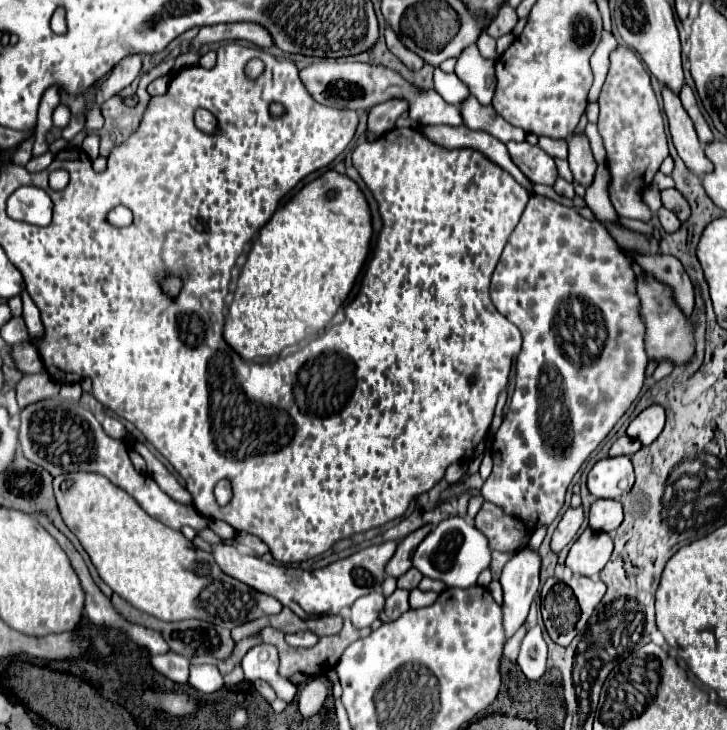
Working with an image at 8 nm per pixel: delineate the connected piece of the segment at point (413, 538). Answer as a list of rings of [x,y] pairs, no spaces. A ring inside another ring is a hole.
[[[425,524],[423,528],[411,532],[407,538],[403,538],[397,544],[397,552],[393,554],[393,558],[387,564],[387,574],[393,578],[399,578],[401,574],[405,574],[411,566],[413,566],[413,552],[415,548],[421,544],[421,540],[433,530],[433,524]]]

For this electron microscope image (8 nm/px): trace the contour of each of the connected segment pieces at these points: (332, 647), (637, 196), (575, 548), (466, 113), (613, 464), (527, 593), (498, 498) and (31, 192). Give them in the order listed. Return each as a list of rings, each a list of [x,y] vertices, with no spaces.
[[[343,614],[343,618],[345,618],[345,626],[341,628],[339,634],[319,638],[319,642],[317,642],[315,646],[311,646],[311,648],[293,648],[293,646],[289,646],[289,644],[283,640],[283,632],[279,632],[279,630],[275,630],[275,628],[265,628],[265,630],[261,632],[263,642],[269,642],[269,644],[277,646],[277,650],[279,650],[279,658],[281,658],[279,674],[281,674],[283,678],[289,678],[289,676],[295,674],[295,672],[301,672],[301,674],[305,674],[305,676],[321,676],[325,670],[333,668],[333,666],[339,662],[341,654],[345,652],[345,648],[347,648],[351,642],[355,642],[355,640],[367,636],[367,632],[371,632],[371,628],[363,628],[363,630],[355,628],[355,626],[349,622],[349,616],[347,616],[347,614]]]
[[[619,46],[611,54],[611,68],[609,68],[607,80],[603,84],[603,90],[599,94],[599,106],[601,106],[599,134],[601,134],[605,150],[607,150],[607,168],[609,168],[609,174],[611,174],[611,180],[609,180],[611,204],[617,210],[617,214],[621,214],[621,216],[651,222],[653,214],[651,214],[649,206],[643,202],[641,194],[643,194],[643,188],[653,182],[653,176],[657,174],[661,162],[669,156],[669,148],[667,148],[667,136],[665,136],[665,130],[663,130],[661,110],[659,110],[659,104],[657,104],[655,92],[651,88],[649,74],[647,74],[643,62],[629,48]]]
[[[585,528],[573,542],[565,566],[581,576],[595,576],[603,570],[613,552],[613,540],[605,532],[593,532]]]
[[[473,96],[467,98],[461,104],[461,116],[463,116],[465,126],[469,126],[471,130],[479,128],[479,130],[495,136],[503,144],[507,144],[509,140],[515,140],[515,142],[523,142],[525,140],[525,132],[523,130],[519,130],[517,126],[513,126],[507,120],[503,120],[503,116],[499,116],[493,110],[493,106],[479,104]]]
[[[627,456],[603,458],[587,474],[587,488],[595,498],[617,500],[631,490],[635,482],[633,466]]]
[[[519,550],[503,568],[503,630],[509,640],[525,622],[529,606],[539,590],[541,558],[537,552]]]
[[[533,194],[527,202],[527,208],[525,208],[519,224],[515,226],[513,234],[509,236],[509,242],[493,272],[491,300],[495,304],[495,308],[519,328],[519,332],[523,336],[523,348],[519,352],[519,358],[515,358],[515,392],[511,396],[509,412],[505,414],[499,430],[495,432],[495,440],[491,446],[493,472],[481,488],[481,496],[487,502],[497,504],[505,514],[521,520],[527,532],[533,532],[541,526],[549,526],[557,518],[557,514],[563,506],[563,500],[565,500],[567,486],[571,484],[571,478],[581,468],[581,464],[587,460],[587,456],[613,430],[613,426],[619,422],[619,418],[627,412],[627,408],[639,396],[639,390],[643,386],[647,354],[645,354],[645,344],[643,344],[643,322],[639,318],[639,298],[635,296],[635,272],[631,270],[627,256],[619,250],[617,242],[611,238],[611,234],[605,230],[605,226],[601,222],[591,222],[591,220],[579,216],[577,210],[573,210],[569,206],[561,206],[545,196]]]
[[[21,186],[7,200],[9,218],[35,226],[47,226],[51,222],[51,208],[49,194],[37,186]]]

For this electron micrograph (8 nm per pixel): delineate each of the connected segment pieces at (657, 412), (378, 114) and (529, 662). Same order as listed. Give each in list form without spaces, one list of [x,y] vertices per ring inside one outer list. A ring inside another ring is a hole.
[[[657,404],[645,408],[627,428],[627,436],[633,440],[639,440],[643,446],[649,446],[657,440],[665,426],[665,410]]]
[[[391,98],[387,102],[381,102],[371,108],[369,112],[369,130],[375,134],[385,134],[387,130],[393,128],[395,120],[409,108],[407,100],[403,98]]]
[[[533,626],[523,638],[517,664],[529,680],[539,680],[547,668],[545,662],[547,662],[547,644],[543,640],[541,628]]]

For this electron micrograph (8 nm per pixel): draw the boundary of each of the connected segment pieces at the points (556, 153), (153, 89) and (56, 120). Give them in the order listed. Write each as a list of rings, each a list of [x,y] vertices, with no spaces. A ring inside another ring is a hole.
[[[539,136],[539,142],[537,142],[549,156],[553,158],[567,158],[567,142],[565,140],[553,140],[549,136]]]
[[[161,76],[161,78],[153,80],[153,82],[147,86],[147,92],[149,92],[151,96],[167,94],[167,86],[169,86],[169,76]]]
[[[59,104],[59,106],[55,108],[55,112],[53,112],[53,126],[57,126],[59,130],[63,130],[63,128],[67,128],[70,118],[70,109],[67,108],[67,106],[63,106],[63,104]]]

